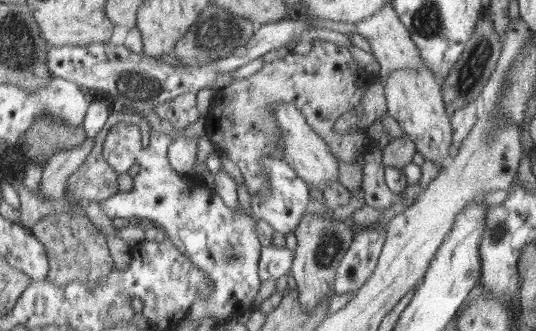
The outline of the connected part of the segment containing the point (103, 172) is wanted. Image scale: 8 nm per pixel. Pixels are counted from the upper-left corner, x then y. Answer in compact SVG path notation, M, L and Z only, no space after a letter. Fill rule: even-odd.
M114 112L94 138L90 154L83 160L71 178L68 178L65 193L72 192L82 204L94 201L100 203L105 198L119 192L119 174L105 161L103 146L108 131L115 125Z

